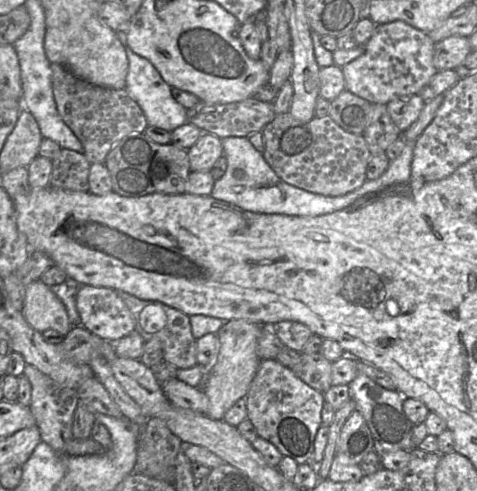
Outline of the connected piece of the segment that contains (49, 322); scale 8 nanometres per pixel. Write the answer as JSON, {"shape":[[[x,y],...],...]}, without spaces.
{"shape":[[[39,279],[28,284],[25,293],[21,312],[29,325],[39,332],[53,329],[65,337],[72,325],[64,304],[51,288]]]}

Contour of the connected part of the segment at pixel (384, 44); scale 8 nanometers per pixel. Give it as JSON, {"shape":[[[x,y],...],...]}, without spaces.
{"shape":[[[392,21],[385,24],[379,24],[376,26],[376,29],[371,36],[371,38],[365,43],[363,46],[363,53],[358,58],[354,59],[353,61],[347,63],[342,67],[342,73],[344,76],[344,82],[345,82],[345,89],[350,91],[351,93],[367,100],[368,102],[372,104],[384,104],[386,105],[388,102],[400,98],[400,97],[406,97],[408,95],[418,94],[421,91],[421,89],[430,81],[430,79],[438,72],[438,70],[435,68],[433,64],[433,57],[434,57],[434,47],[435,43],[432,41],[432,39],[428,36],[427,33],[401,21]]]}

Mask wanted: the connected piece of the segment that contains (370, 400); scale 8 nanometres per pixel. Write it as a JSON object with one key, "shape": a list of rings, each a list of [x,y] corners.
{"shape":[[[364,374],[348,384],[350,399],[355,402],[355,410],[364,417],[373,438],[373,451],[381,458],[383,455],[397,451],[411,451],[413,442],[411,428],[413,424],[403,410],[403,395],[397,390],[387,390]]]}

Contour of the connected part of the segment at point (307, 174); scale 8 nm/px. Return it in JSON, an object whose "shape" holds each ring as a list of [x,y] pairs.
{"shape":[[[289,112],[278,114],[261,132],[265,161],[283,181],[292,186],[337,197],[358,189],[366,181],[366,169],[372,155],[363,135],[346,132],[329,115],[315,116],[303,122]]]}

